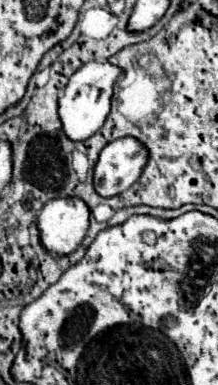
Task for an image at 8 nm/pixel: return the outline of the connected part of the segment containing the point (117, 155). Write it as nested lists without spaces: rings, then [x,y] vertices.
[[[120,137],[108,143],[94,169],[94,187],[102,197],[120,195],[142,175],[148,149],[136,137]]]

